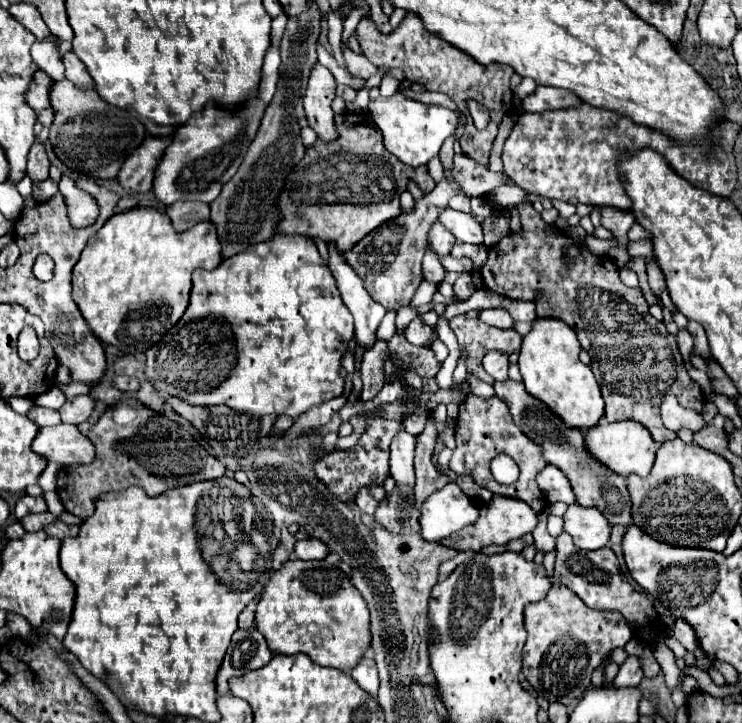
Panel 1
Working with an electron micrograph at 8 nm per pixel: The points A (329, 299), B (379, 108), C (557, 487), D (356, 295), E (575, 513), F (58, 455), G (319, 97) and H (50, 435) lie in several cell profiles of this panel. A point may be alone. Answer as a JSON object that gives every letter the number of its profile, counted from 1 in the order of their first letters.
{"A":1,"B":2,"C":3,"D":4,"E":5,"F":6,"G":7,"H":6}

